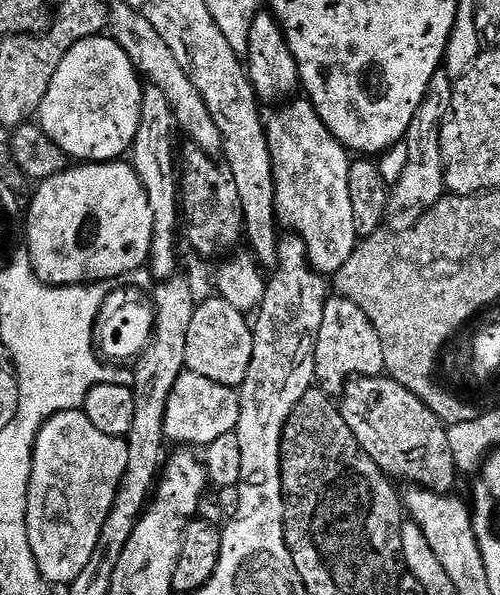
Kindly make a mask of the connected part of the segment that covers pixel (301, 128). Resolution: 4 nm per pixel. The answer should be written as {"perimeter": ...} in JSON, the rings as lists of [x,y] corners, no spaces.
{"perimeter":[[[293,99],[277,108],[276,113],[266,121],[266,132],[268,134],[268,146],[270,147],[270,155],[272,156],[272,166],[274,167],[274,183],[276,184],[276,215],[277,218],[285,226],[289,225],[291,232],[295,236],[301,237],[308,248],[308,262],[312,268],[321,275],[334,275],[342,267],[342,263],[346,263],[346,259],[350,259],[350,255],[356,250],[358,238],[354,231],[354,210],[350,203],[350,175],[348,174],[348,166],[350,164],[349,150],[340,144],[340,140],[334,136],[326,127],[326,123],[322,123],[322,119],[318,115],[318,111],[313,107],[311,101],[307,99]]]}

